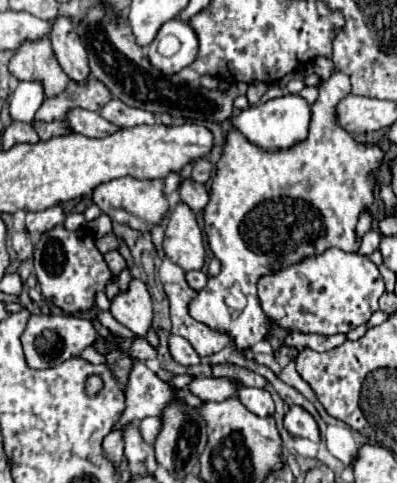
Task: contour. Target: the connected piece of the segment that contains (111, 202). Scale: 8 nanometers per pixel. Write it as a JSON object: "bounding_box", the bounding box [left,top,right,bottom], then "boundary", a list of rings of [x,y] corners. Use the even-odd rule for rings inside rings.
{"bounding_box":[92,176,168,232],"boundary":[[[124,176],[124,178],[110,180],[106,184],[100,184],[92,192],[92,200],[112,220],[126,224],[126,226],[140,230],[140,232],[150,232],[152,226],[160,224],[164,214],[168,212],[168,200],[162,194],[162,186],[164,186],[164,182],[160,178],[158,180],[138,180],[134,176]]]}

